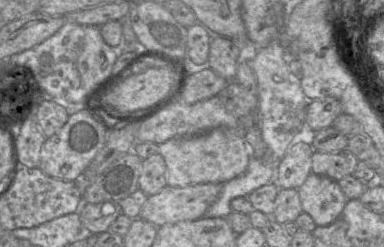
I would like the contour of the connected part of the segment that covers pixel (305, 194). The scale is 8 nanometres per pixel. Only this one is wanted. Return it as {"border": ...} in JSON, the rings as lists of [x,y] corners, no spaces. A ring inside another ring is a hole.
{"border":[[[312,172],[297,190],[303,212],[313,218],[316,226],[334,222],[348,201],[338,181]]]}

